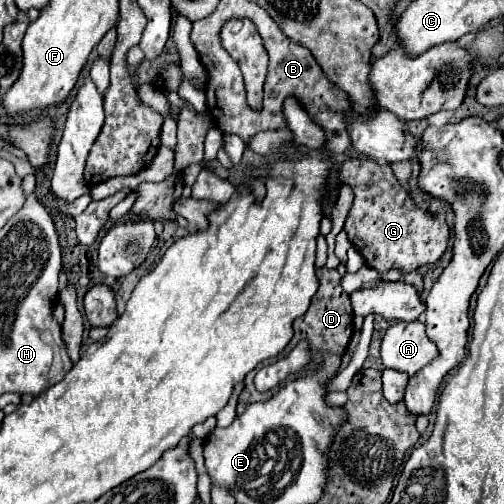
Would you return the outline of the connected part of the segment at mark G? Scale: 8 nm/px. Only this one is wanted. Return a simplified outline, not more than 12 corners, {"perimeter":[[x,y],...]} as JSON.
{"perimeter":[[350,159],[344,231],[366,265],[406,275],[450,237],[386,161]]}

